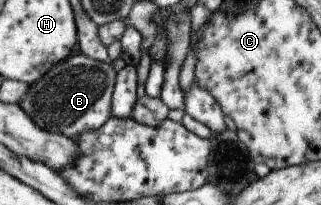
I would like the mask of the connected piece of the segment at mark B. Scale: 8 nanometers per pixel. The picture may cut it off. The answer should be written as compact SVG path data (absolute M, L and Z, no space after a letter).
M73 51L43 76L28 85L19 106L37 127L76 140L82 132L99 128L109 117L116 72L110 63L99 62Z

